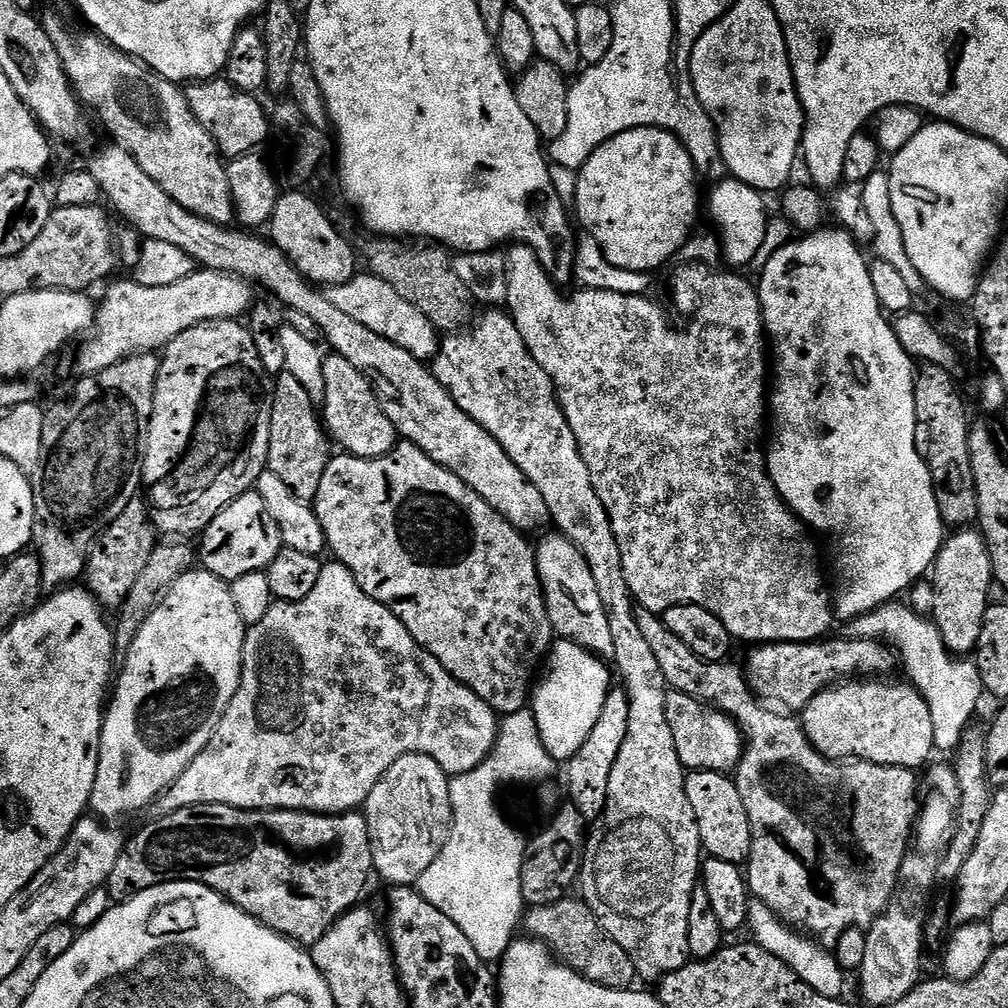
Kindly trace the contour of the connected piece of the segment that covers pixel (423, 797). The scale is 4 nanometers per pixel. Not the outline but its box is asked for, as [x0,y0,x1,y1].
[362,754,452,886]

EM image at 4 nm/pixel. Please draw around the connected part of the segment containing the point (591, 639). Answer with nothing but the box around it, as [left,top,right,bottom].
[535,536,614,658]

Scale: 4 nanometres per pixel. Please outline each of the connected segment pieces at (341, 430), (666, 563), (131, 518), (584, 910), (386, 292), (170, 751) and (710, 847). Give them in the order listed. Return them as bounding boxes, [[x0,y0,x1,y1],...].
[[322,354,398,458],[506,243,834,646],[83,498,158,610],[526,898,638,988],[326,274,442,362],[90,570,245,822],[684,770,752,865]]

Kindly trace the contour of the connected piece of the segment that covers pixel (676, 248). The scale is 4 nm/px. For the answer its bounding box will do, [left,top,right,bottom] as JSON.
[574,128,696,274]

